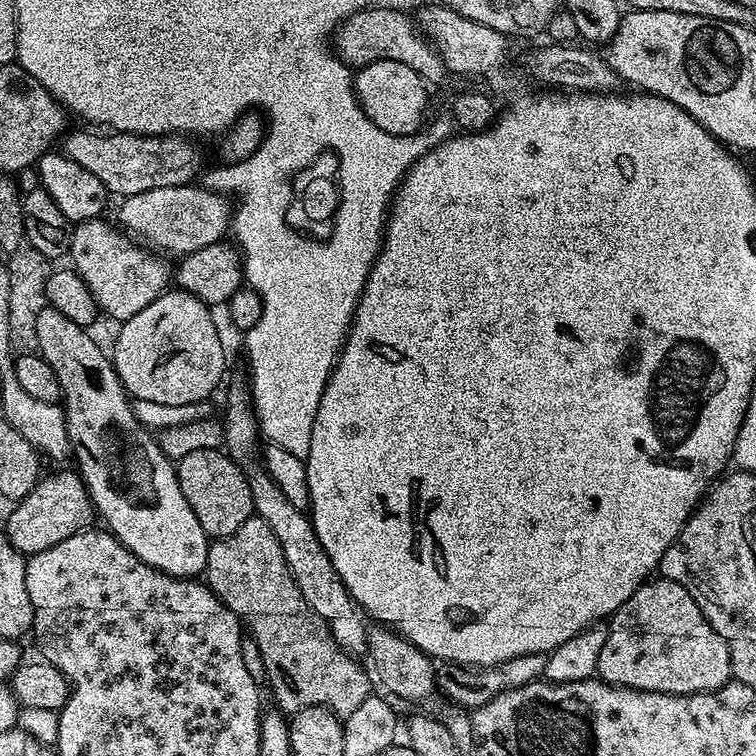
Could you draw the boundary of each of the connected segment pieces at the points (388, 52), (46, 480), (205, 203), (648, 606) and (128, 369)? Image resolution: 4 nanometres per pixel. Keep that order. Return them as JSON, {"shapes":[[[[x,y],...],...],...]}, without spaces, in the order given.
{"shapes":[[[[369,6],[346,18],[336,27],[334,33],[334,51],[345,64],[363,66],[374,62],[402,62],[402,66],[410,66],[425,80],[440,80],[446,76],[444,59],[439,52],[424,38],[424,33],[404,12],[396,8],[375,8]]],[[[75,470],[56,472],[53,476],[41,475],[28,494],[15,505],[8,516],[6,531],[8,540],[23,552],[25,557],[38,554],[50,546],[58,546],[66,538],[85,531],[94,520],[92,499],[86,490],[84,480]]],[[[189,182],[162,186],[125,196],[119,201],[120,209],[117,210],[115,219],[139,247],[147,248],[153,254],[169,252],[175,258],[183,258],[211,243],[223,241],[234,211],[229,197],[203,186],[195,188],[194,185]]],[[[663,578],[649,579],[610,617],[606,627],[608,629],[606,642],[602,642],[602,654],[598,654],[598,666],[596,667],[596,676],[603,680],[605,684],[616,684],[619,688],[633,688],[634,690],[642,690],[643,692],[693,696],[696,692],[713,692],[714,690],[718,690],[723,684],[727,684],[733,679],[730,650],[726,646],[726,642],[714,630],[714,626],[710,626],[710,622],[706,622],[706,618],[698,606],[698,602],[694,602],[694,598],[690,598],[690,594],[678,582]]],[[[165,290],[158,299],[150,302],[150,306],[146,306],[146,310],[138,310],[134,318],[119,325],[116,349],[111,349],[110,355],[129,397],[165,403],[167,406],[198,403],[211,397],[211,392],[219,386],[220,379],[224,376],[224,344],[220,341],[220,332],[216,329],[212,312],[209,305],[192,293]]]]}

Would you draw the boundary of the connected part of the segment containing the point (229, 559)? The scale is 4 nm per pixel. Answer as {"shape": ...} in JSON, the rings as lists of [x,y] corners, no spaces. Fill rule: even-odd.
{"shape":[[[253,515],[234,534],[213,539],[208,546],[208,567],[206,583],[213,594],[240,619],[245,629],[252,631],[252,640],[260,651],[260,660],[264,663],[264,672],[268,675],[268,684],[272,687],[272,696],[276,699],[275,707],[285,714],[298,710],[306,710],[310,706],[328,708],[338,717],[354,714],[368,696],[373,695],[374,680],[360,665],[361,661],[347,652],[330,634],[326,622],[310,610],[306,598],[302,598],[302,590],[294,582],[288,569],[286,554],[282,554],[282,546],[278,538],[274,538],[274,530],[266,526],[261,516]]]}

